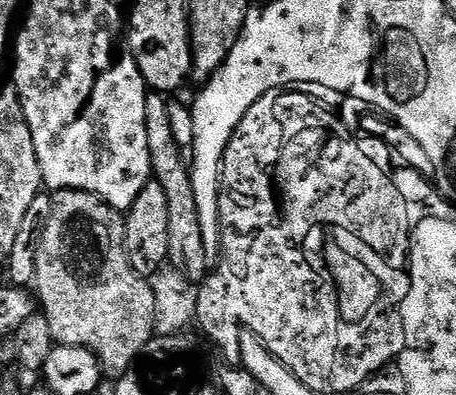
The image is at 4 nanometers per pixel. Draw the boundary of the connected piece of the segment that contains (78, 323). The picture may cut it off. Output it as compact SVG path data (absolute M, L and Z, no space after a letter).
M60 190L50 196L50 217L36 254L36 274L34 275L32 288L36 293L36 300L40 305L41 315L48 318L48 330L52 330L52 338L55 345L84 346L88 350L92 350L92 354L96 354L96 358L101 362L103 369L111 377L117 378L125 374L129 370L130 365L143 355L142 347L150 339L155 339L156 298L153 296L151 281L145 276L137 276L130 268L130 259L126 253L126 222L123 213L107 206L98 196L93 196L80 190Z

